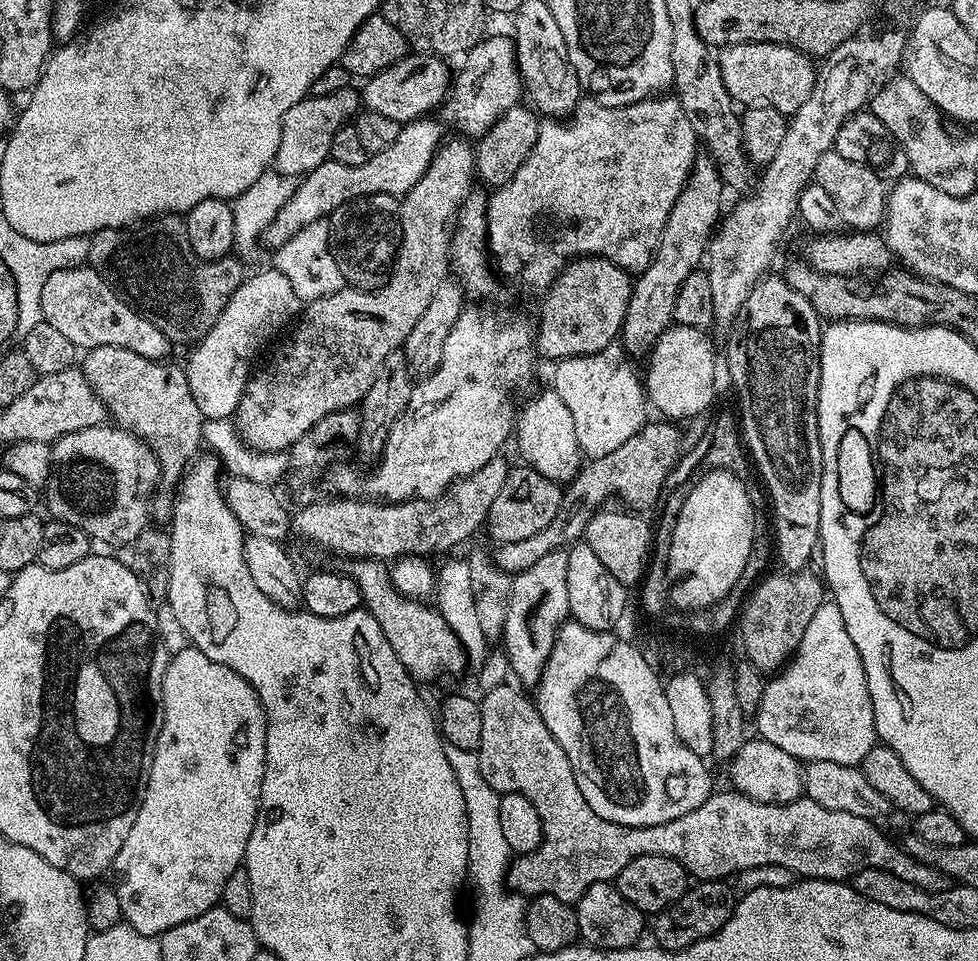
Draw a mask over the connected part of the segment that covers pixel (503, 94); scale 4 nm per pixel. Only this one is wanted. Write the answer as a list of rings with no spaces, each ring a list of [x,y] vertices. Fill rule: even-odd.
[[[485,35],[466,53],[464,69],[460,72],[460,81],[455,81],[456,120],[468,136],[479,138],[494,126],[494,122],[506,110],[521,103],[522,75],[517,63],[516,46],[511,35]]]

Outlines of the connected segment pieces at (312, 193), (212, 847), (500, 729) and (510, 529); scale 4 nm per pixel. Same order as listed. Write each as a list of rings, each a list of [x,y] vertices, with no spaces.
[[[421,118],[407,121],[401,127],[398,138],[394,138],[386,150],[371,153],[368,160],[362,162],[362,166],[342,166],[342,162],[331,158],[322,161],[314,171],[299,181],[292,197],[281,206],[279,214],[268,225],[263,239],[269,240],[272,246],[284,244],[297,232],[313,225],[310,223],[314,220],[323,221],[331,216],[332,211],[342,206],[342,202],[350,202],[359,196],[381,192],[397,198],[403,197],[422,178],[441,144],[439,126],[432,118]]]
[[[187,646],[180,653],[173,655],[168,661],[168,668],[164,672],[164,719],[160,722],[160,733],[156,739],[156,749],[152,755],[152,765],[148,771],[148,778],[144,785],[144,794],[140,797],[140,809],[134,818],[134,826],[130,826],[130,834],[126,834],[126,842],[122,842],[122,850],[118,850],[114,873],[120,879],[115,885],[116,893],[124,905],[123,919],[128,927],[135,932],[147,936],[159,937],[161,932],[170,930],[182,922],[190,922],[190,918],[198,918],[206,910],[220,904],[222,886],[226,886],[226,878],[234,874],[236,868],[244,862],[246,842],[250,842],[250,830],[254,830],[256,815],[260,809],[260,791],[264,777],[264,755],[266,754],[266,714],[260,705],[260,696],[232,669],[229,664],[214,662],[206,658],[197,648]]]
[[[505,682],[496,688],[487,689],[483,693],[484,697],[479,697],[478,703],[482,710],[482,742],[478,749],[480,757],[480,765],[482,766],[482,778],[486,778],[486,782],[490,782],[490,786],[498,793],[517,792],[526,798],[530,798],[530,802],[534,802],[534,806],[540,812],[542,818],[542,830],[544,831],[544,841],[528,856],[516,856],[512,868],[512,880],[517,884],[515,887],[524,894],[547,894],[558,898],[562,902],[575,905],[580,899],[583,892],[590,886],[595,884],[606,884],[615,881],[616,875],[623,870],[630,862],[634,862],[634,858],[639,856],[665,856],[666,858],[674,858],[674,862],[678,862],[693,877],[699,878],[701,881],[718,880],[728,878],[728,875],[739,874],[747,870],[747,868],[757,868],[762,864],[773,864],[774,866],[782,866],[790,869],[793,874],[800,878],[811,878],[813,880],[838,880],[847,881],[857,870],[866,870],[867,868],[881,868],[890,874],[894,874],[894,878],[902,878],[902,882],[910,882],[919,888],[925,888],[928,892],[942,892],[949,887],[950,880],[943,872],[926,864],[922,860],[916,860],[906,849],[899,843],[896,844],[892,840],[888,840],[888,836],[882,829],[876,825],[869,817],[855,816],[854,814],[846,814],[842,810],[832,810],[826,806],[822,806],[818,802],[801,798],[799,800],[791,800],[789,804],[760,804],[757,800],[751,800],[748,796],[742,796],[735,790],[727,790],[728,792],[717,791],[709,796],[706,802],[702,802],[702,806],[698,806],[694,810],[690,810],[690,814],[682,814],[682,818],[674,818],[670,822],[662,822],[654,826],[626,826],[625,824],[615,824],[606,818],[602,818],[590,806],[590,802],[586,802],[586,798],[582,794],[582,790],[578,790],[578,782],[574,778],[574,770],[570,766],[570,758],[566,758],[566,750],[562,750],[562,746],[558,746],[558,742],[554,738],[554,734],[550,734],[550,730],[546,726],[546,722],[540,716],[540,712],[536,709],[535,703],[531,699],[528,700],[519,692],[519,687],[511,688],[511,683]]]
[[[519,466],[509,471],[502,490],[494,498],[488,511],[486,530],[496,539],[497,545],[510,542],[522,542],[522,538],[531,538],[538,530],[546,530],[550,522],[562,512],[562,488],[557,481],[538,474],[532,468]]]

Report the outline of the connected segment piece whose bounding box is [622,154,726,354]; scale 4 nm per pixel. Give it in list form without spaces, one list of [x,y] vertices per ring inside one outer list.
[[[697,155],[682,194],[678,194],[678,202],[674,202],[670,218],[666,218],[666,226],[662,226],[656,253],[635,277],[622,329],[625,352],[647,353],[656,337],[673,323],[672,311],[678,290],[685,281],[686,274],[697,271],[705,259],[706,249],[722,216],[720,207],[724,204],[724,192],[726,193],[724,179],[711,155]]]

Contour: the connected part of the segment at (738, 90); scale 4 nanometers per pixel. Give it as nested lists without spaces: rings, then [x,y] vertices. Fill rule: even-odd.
[[[766,40],[729,44],[719,49],[718,59],[726,90],[733,101],[744,106],[768,104],[781,110],[798,109],[808,100],[816,80],[817,69],[813,61],[788,44]]]

